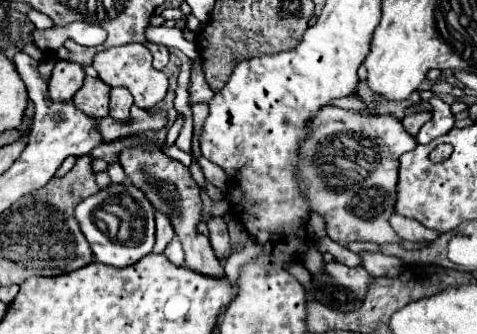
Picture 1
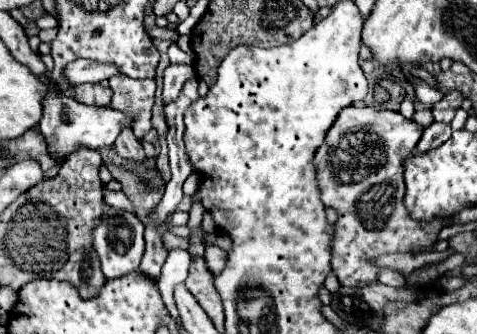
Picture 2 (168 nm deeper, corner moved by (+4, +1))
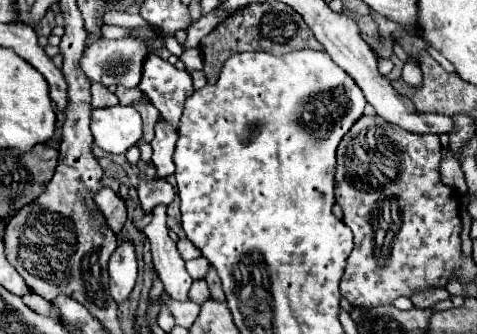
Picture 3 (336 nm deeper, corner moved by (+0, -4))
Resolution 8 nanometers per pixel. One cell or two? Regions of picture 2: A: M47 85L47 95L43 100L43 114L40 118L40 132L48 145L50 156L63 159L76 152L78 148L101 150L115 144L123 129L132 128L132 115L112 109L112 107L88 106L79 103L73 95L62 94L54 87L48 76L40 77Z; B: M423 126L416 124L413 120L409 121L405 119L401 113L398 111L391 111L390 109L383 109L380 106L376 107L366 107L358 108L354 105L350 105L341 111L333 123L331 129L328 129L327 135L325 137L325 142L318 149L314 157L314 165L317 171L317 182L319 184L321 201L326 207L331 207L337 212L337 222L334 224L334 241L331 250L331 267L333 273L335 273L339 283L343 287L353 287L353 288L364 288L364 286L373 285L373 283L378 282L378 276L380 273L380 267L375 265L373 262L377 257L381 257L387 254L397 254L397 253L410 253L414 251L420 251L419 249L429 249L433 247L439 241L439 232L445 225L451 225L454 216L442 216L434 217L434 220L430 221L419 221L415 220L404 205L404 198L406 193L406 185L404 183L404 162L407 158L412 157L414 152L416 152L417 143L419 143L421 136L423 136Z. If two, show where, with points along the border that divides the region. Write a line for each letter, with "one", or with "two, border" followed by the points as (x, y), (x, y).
A: one
B: one

